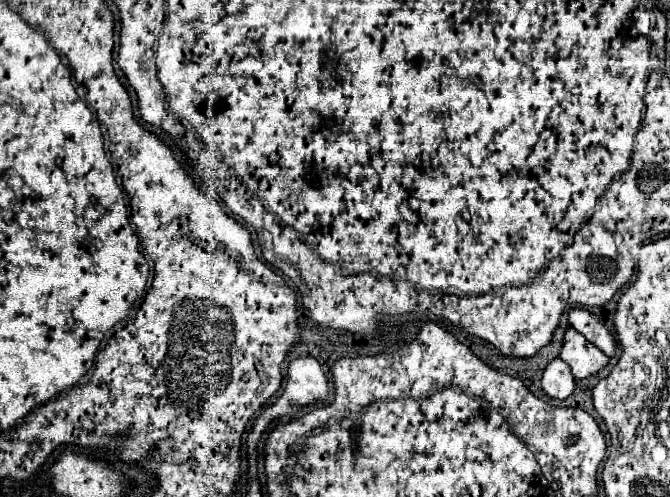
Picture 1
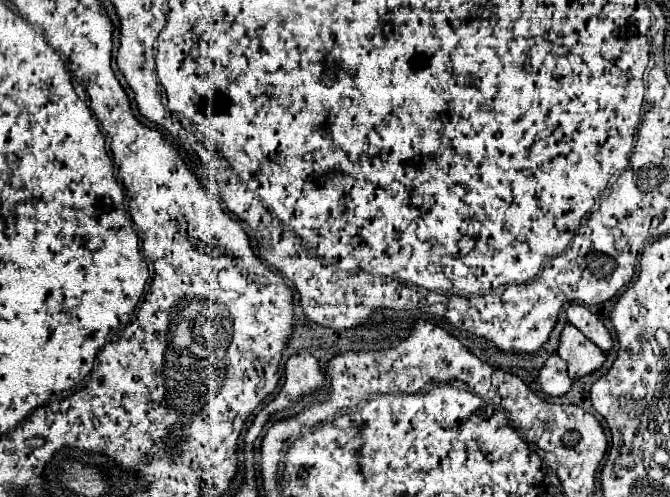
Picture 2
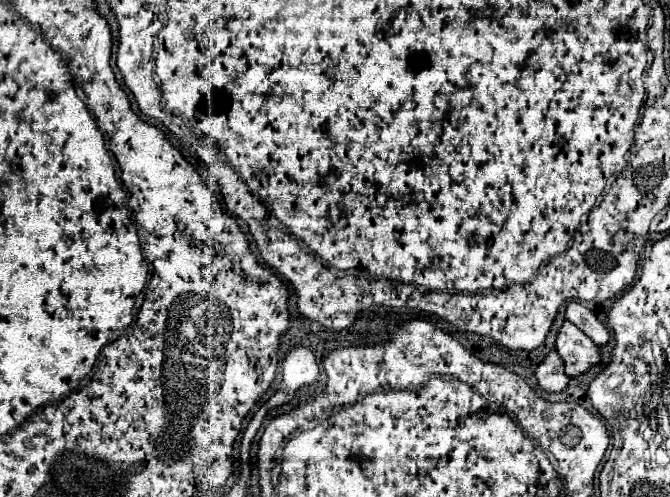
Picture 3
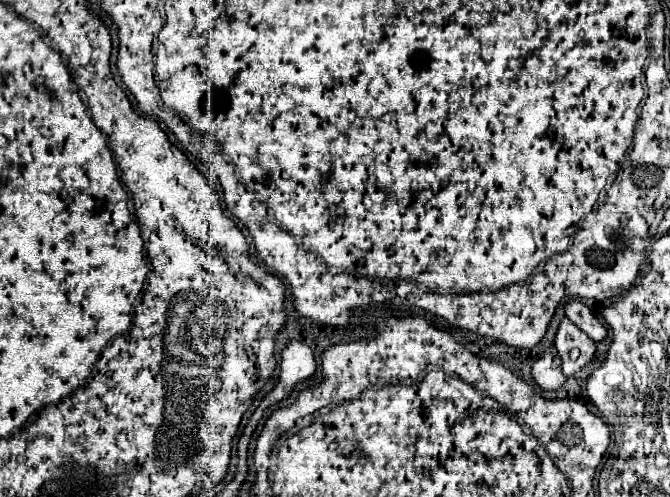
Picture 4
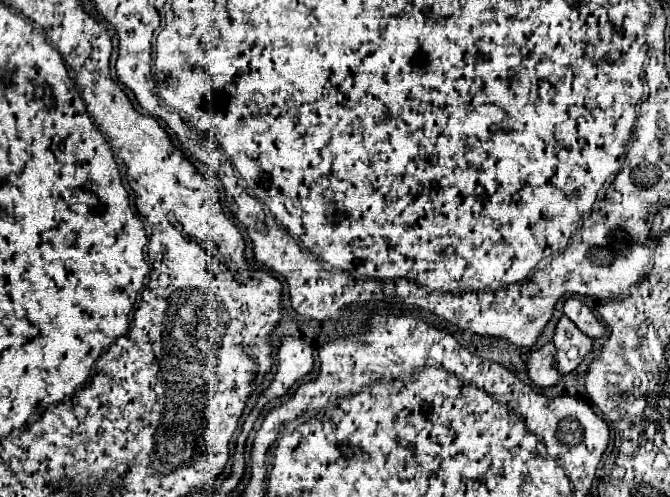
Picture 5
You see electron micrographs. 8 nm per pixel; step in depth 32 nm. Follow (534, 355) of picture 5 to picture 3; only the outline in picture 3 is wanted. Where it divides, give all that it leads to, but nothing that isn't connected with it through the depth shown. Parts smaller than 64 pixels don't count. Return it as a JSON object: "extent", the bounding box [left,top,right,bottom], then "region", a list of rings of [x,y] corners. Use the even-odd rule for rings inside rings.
{"extent":[536,350,570,394],"region":[[[552,350],[546,360],[542,364],[538,364],[536,368],[536,378],[538,378],[538,384],[544,392],[552,392],[552,394],[558,394],[558,392],[564,392],[570,378],[564,374],[564,362],[560,360],[558,352]]]}

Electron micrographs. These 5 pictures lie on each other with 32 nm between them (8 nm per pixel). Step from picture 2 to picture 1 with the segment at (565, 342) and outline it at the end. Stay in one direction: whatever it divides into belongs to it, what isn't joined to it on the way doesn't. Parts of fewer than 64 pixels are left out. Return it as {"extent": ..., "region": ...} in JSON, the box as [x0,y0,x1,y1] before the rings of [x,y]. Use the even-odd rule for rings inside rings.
{"extent":[560,328,610,380],"region":[[[574,328],[566,330],[566,338],[564,338],[560,358],[566,364],[570,364],[572,374],[574,374],[576,380],[594,376],[596,372],[600,372],[610,362],[610,358],[602,350],[598,350],[594,344],[590,344]]]}

